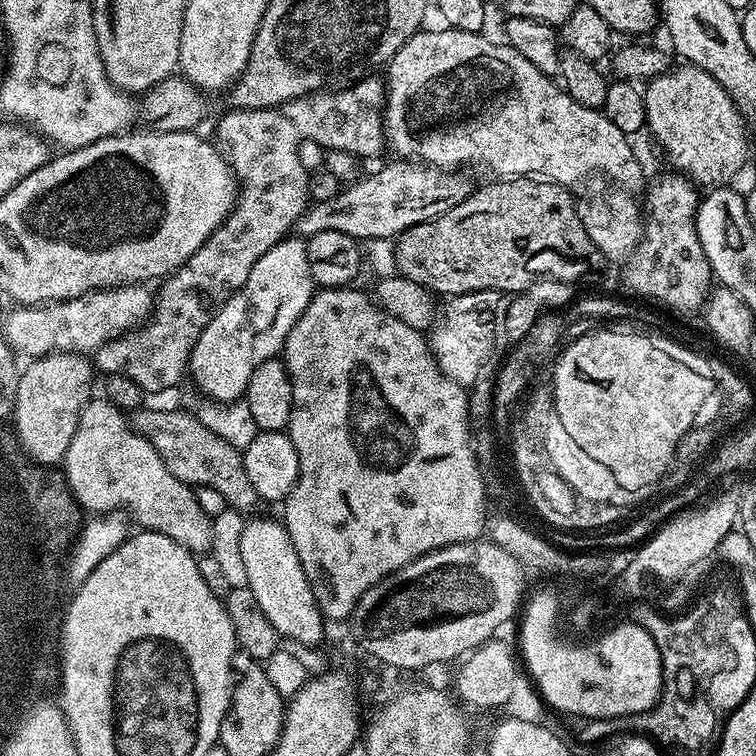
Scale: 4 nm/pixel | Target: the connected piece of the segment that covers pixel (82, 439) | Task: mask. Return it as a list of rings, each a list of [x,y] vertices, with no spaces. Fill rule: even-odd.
[[[92,398],[81,411],[77,429],[74,430],[69,449],[63,457],[62,471],[68,477],[68,485],[72,487],[72,493],[76,495],[81,509],[88,511],[89,508],[89,513],[92,514],[123,510],[133,521],[136,519],[140,523],[141,529],[166,534],[166,538],[178,542],[178,546],[182,546],[188,552],[204,554],[211,549],[208,547],[212,544],[213,517],[205,514],[202,506],[198,506],[195,491],[178,478],[174,478],[170,470],[166,470],[158,450],[154,450],[154,446],[150,446],[150,442],[144,436],[137,434],[129,417],[109,400]]]

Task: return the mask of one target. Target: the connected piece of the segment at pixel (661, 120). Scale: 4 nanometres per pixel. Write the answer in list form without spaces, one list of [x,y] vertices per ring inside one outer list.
[[[687,62],[681,65],[681,68],[669,67],[661,76],[654,76],[647,81],[643,89],[647,131],[652,131],[653,138],[660,143],[661,150],[668,155],[669,162],[676,167],[673,169],[679,175],[687,176],[697,186],[727,185],[743,170],[748,160],[749,125],[732,100],[732,95],[710,73]]]

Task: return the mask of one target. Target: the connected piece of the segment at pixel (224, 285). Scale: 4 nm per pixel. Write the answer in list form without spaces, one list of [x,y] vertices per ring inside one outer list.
[[[369,74],[362,80],[356,81],[354,84],[347,85],[343,88],[335,90],[325,90],[323,92],[311,92],[309,96],[303,96],[297,100],[291,100],[285,104],[279,104],[273,108],[263,108],[262,110],[250,110],[249,108],[237,108],[235,110],[228,110],[228,113],[220,120],[220,125],[216,128],[216,136],[214,135],[215,143],[218,145],[218,151],[224,160],[228,163],[232,173],[235,174],[238,181],[238,195],[236,198],[236,205],[232,208],[232,213],[227,216],[223,222],[218,226],[218,230],[214,230],[214,234],[210,234],[210,238],[206,238],[206,242],[194,253],[189,260],[185,262],[180,268],[177,268],[171,276],[167,277],[159,285],[158,291],[154,296],[154,307],[151,316],[147,321],[139,327],[131,329],[124,333],[123,336],[117,336],[105,342],[103,348],[99,348],[94,354],[94,368],[97,373],[104,372],[105,377],[122,375],[139,386],[143,393],[151,394],[151,392],[164,392],[167,388],[172,388],[180,379],[185,379],[188,372],[188,360],[192,357],[194,346],[198,342],[198,338],[202,334],[202,330],[206,330],[206,326],[212,321],[213,313],[208,312],[208,300],[216,300],[215,302],[223,302],[235,294],[240,287],[246,282],[246,278],[250,278],[250,270],[254,270],[254,262],[258,262],[258,258],[262,258],[264,254],[276,243],[282,240],[288,233],[295,229],[298,218],[302,218],[302,214],[310,207],[310,197],[308,195],[308,177],[309,173],[302,166],[302,162],[298,162],[298,146],[304,140],[313,140],[318,142],[323,149],[333,148],[338,151],[348,151],[357,158],[364,158],[364,156],[376,156],[380,152],[380,147],[385,147],[386,137],[384,134],[384,105],[386,103],[386,84],[383,79],[379,80],[379,75]]]

